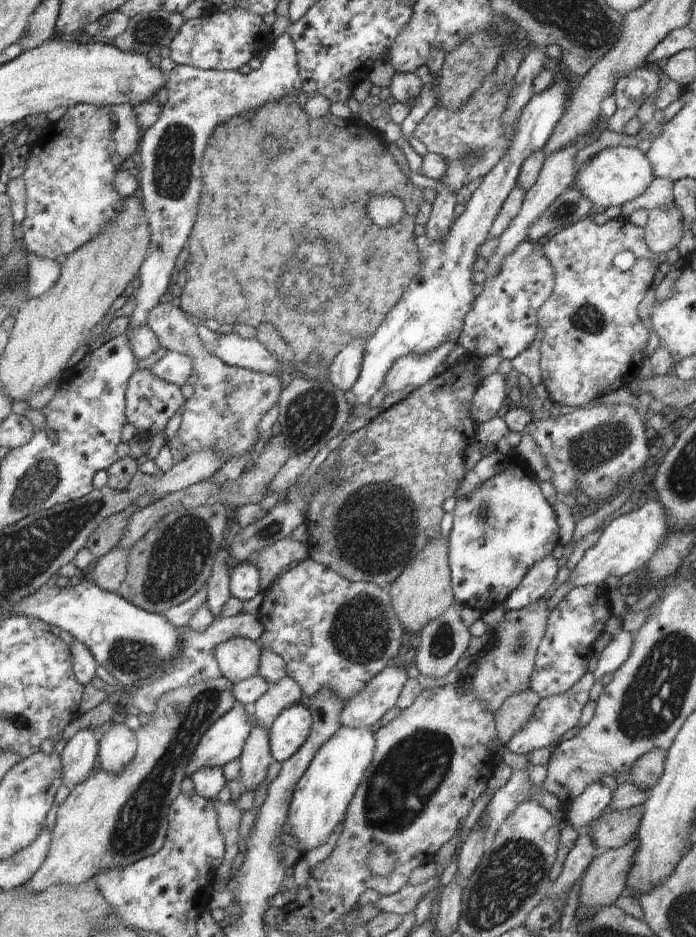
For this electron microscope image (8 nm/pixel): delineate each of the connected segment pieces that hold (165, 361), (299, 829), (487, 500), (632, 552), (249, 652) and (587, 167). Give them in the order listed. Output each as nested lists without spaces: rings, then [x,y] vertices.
[[[168,351],[166,356],[154,364],[151,371],[160,380],[165,380],[179,387],[184,386],[188,377],[193,375],[192,359],[188,355]]]
[[[340,726],[330,737],[330,740],[327,740],[314,755],[306,772],[304,772],[294,787],[293,797],[290,799],[287,812],[286,833],[293,836],[294,840],[298,840],[297,846],[294,847],[301,852],[302,857],[305,856],[308,850],[318,848],[318,846],[322,846],[322,844],[327,842],[336,826],[343,822],[356,788],[358,788],[365,770],[372,762],[374,749],[374,733],[369,728]]]
[[[516,454],[508,455],[496,476],[490,477],[466,497],[458,498],[452,513],[454,521],[448,548],[453,595],[462,606],[477,608],[482,612],[503,605],[530,567],[551,555],[559,544],[555,510],[542,495],[533,471]]]
[[[657,498],[633,512],[614,515],[607,520],[598,542],[584,553],[575,567],[571,568],[571,574],[566,582],[570,587],[600,585],[605,584],[608,576],[620,578],[628,572],[642,568],[671,531],[668,521],[664,507]]]
[[[236,637],[219,644],[214,651],[222,674],[233,683],[259,674],[261,647],[257,641]]]
[[[610,147],[592,155],[588,163],[581,164],[575,173],[575,180],[570,188],[576,189],[601,212],[607,208],[622,206],[638,198],[653,181],[653,170],[648,157],[638,147]]]

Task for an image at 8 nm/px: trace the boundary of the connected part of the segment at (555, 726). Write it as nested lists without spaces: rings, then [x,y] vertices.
[[[587,672],[566,692],[540,699],[528,722],[520,730],[517,730],[509,738],[507,744],[505,744],[510,752],[514,752],[514,754],[525,754],[526,758],[529,759],[532,752],[538,750],[538,748],[547,747],[550,751],[554,750],[561,742],[559,738],[562,738],[562,735],[566,734],[567,730],[574,728],[574,726],[579,726],[580,715],[582,714],[582,710],[584,710],[584,705],[589,700],[589,692],[595,682],[593,673]]]

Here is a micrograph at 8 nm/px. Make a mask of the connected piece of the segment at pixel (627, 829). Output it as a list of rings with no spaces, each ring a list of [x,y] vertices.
[[[641,805],[633,806],[628,810],[610,811],[606,808],[599,816],[594,819],[588,826],[588,834],[592,837],[595,847],[599,849],[619,849],[632,842],[637,834],[643,817]]]

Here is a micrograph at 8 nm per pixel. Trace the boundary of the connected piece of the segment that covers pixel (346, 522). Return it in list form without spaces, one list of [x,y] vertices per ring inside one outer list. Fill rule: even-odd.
[[[468,354],[457,363],[447,366],[445,371],[438,373],[434,378],[426,381],[422,386],[416,387],[407,398],[392,405],[387,410],[381,412],[372,419],[365,427],[349,434],[340,443],[340,451],[336,458],[334,466],[341,466],[341,477],[333,489],[327,491],[322,489],[318,491],[308,502],[305,514],[305,523],[309,533],[308,551],[309,556],[316,562],[331,568],[334,572],[342,575],[344,578],[352,582],[359,583],[374,583],[381,586],[383,589],[390,588],[391,584],[402,574],[404,567],[414,560],[414,557],[427,545],[429,541],[433,541],[441,536],[440,521],[444,516],[442,503],[446,498],[455,496],[455,490],[461,484],[461,480],[465,477],[466,470],[463,465],[464,450],[468,444],[475,440],[475,426],[473,418],[471,417],[471,404],[474,400],[475,392],[481,385],[480,369],[484,358],[479,355]],[[362,442],[373,442],[377,447],[374,454],[368,457],[363,457],[363,454],[358,453],[358,446],[362,446]]]

